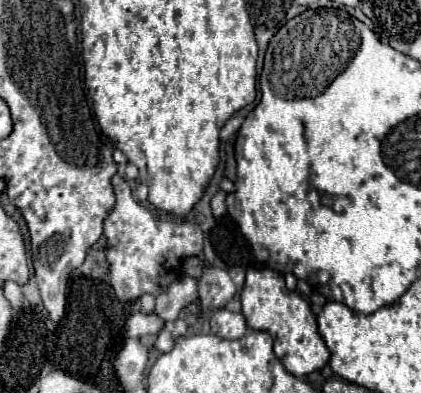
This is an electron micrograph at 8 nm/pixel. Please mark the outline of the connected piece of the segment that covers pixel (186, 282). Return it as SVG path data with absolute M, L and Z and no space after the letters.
M182 277L176 283L172 283L166 293L156 297L156 315L162 321L174 321L178 319L180 311L190 301L196 301L196 299L198 299L198 279Z

